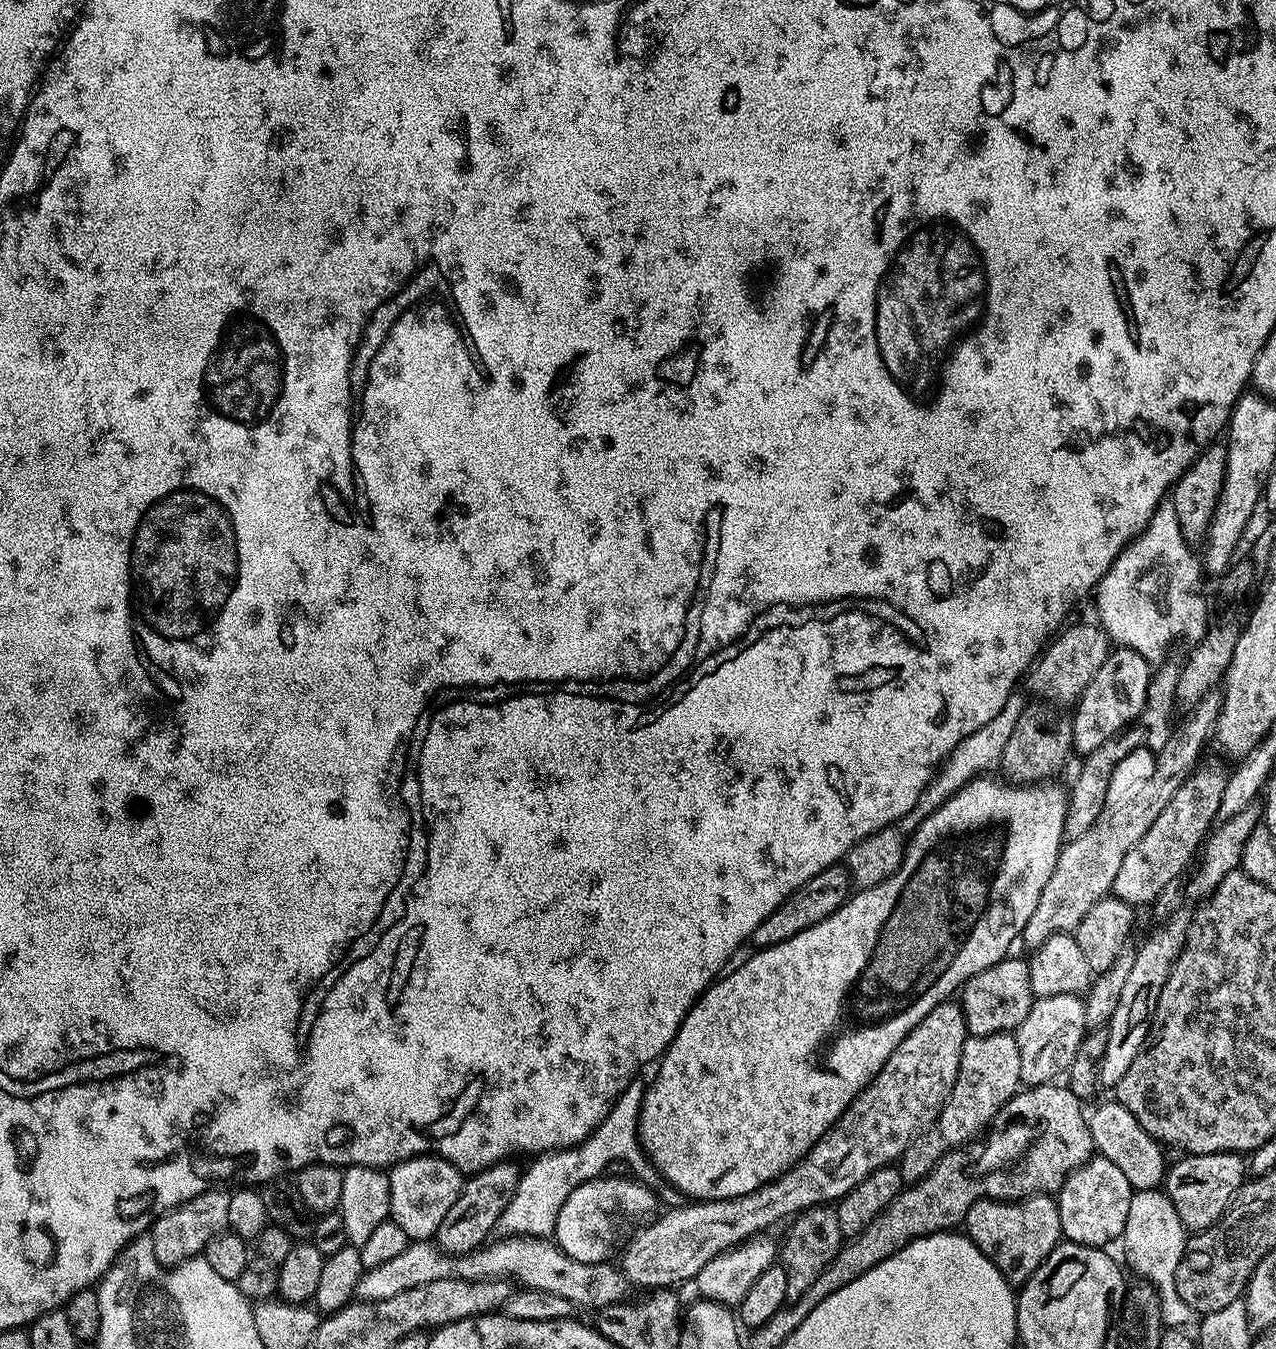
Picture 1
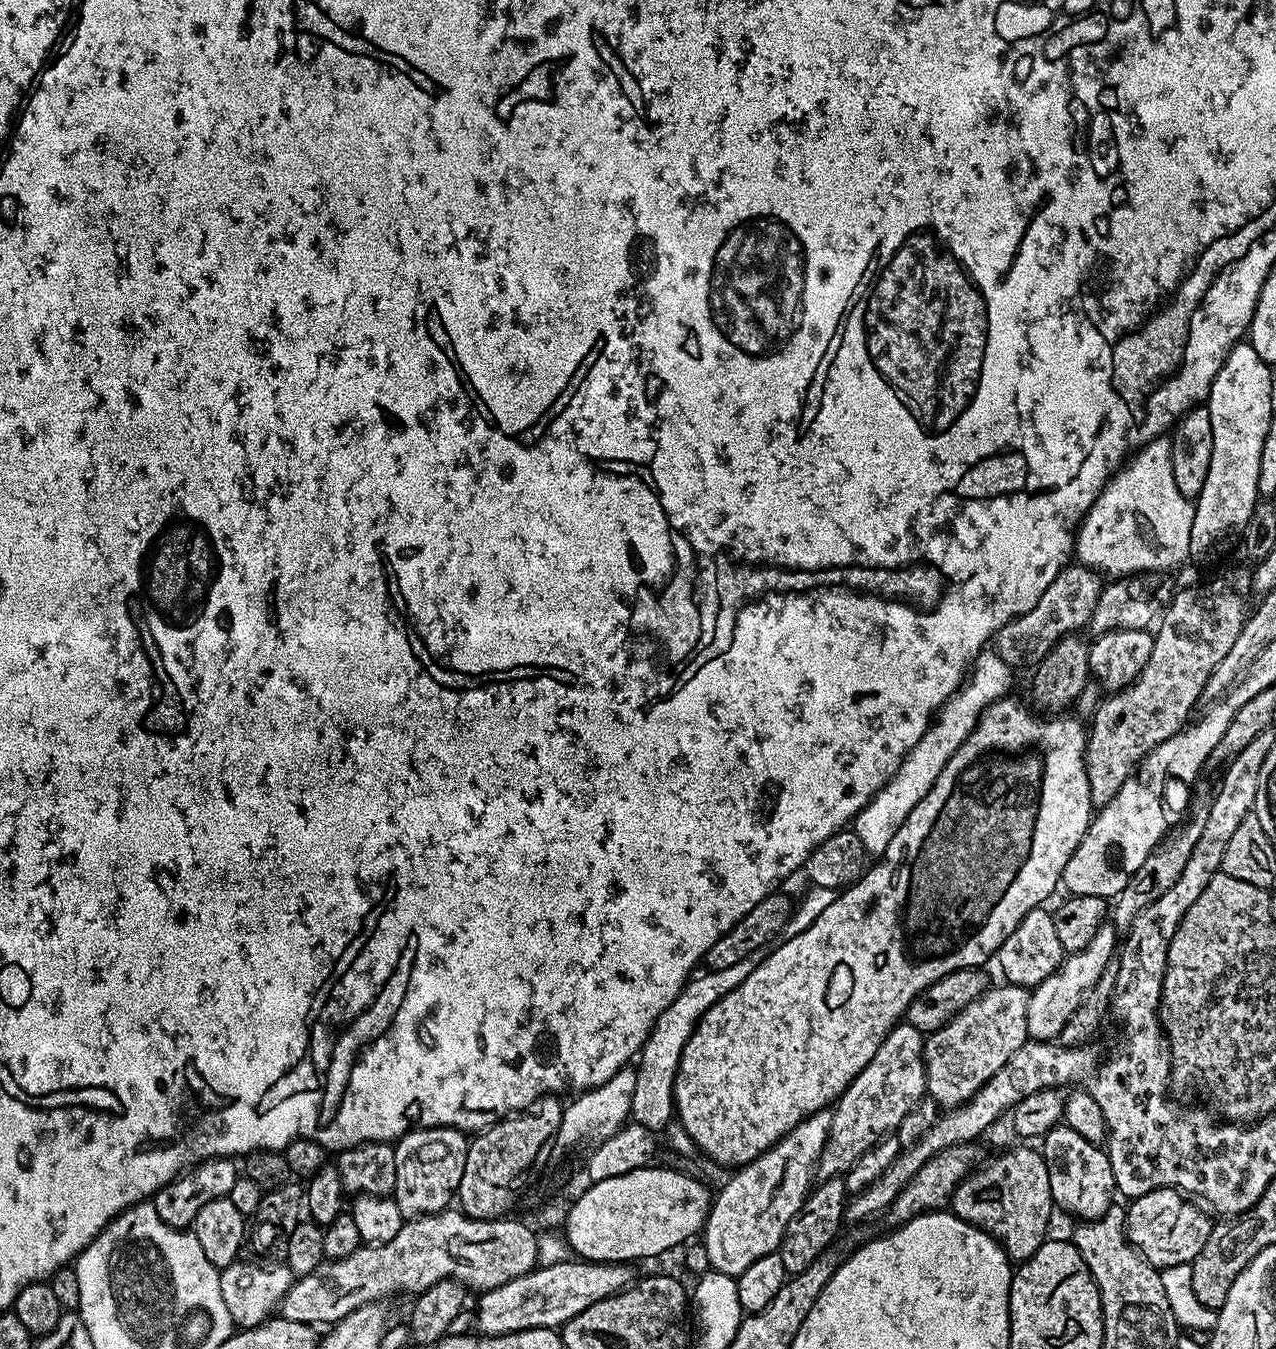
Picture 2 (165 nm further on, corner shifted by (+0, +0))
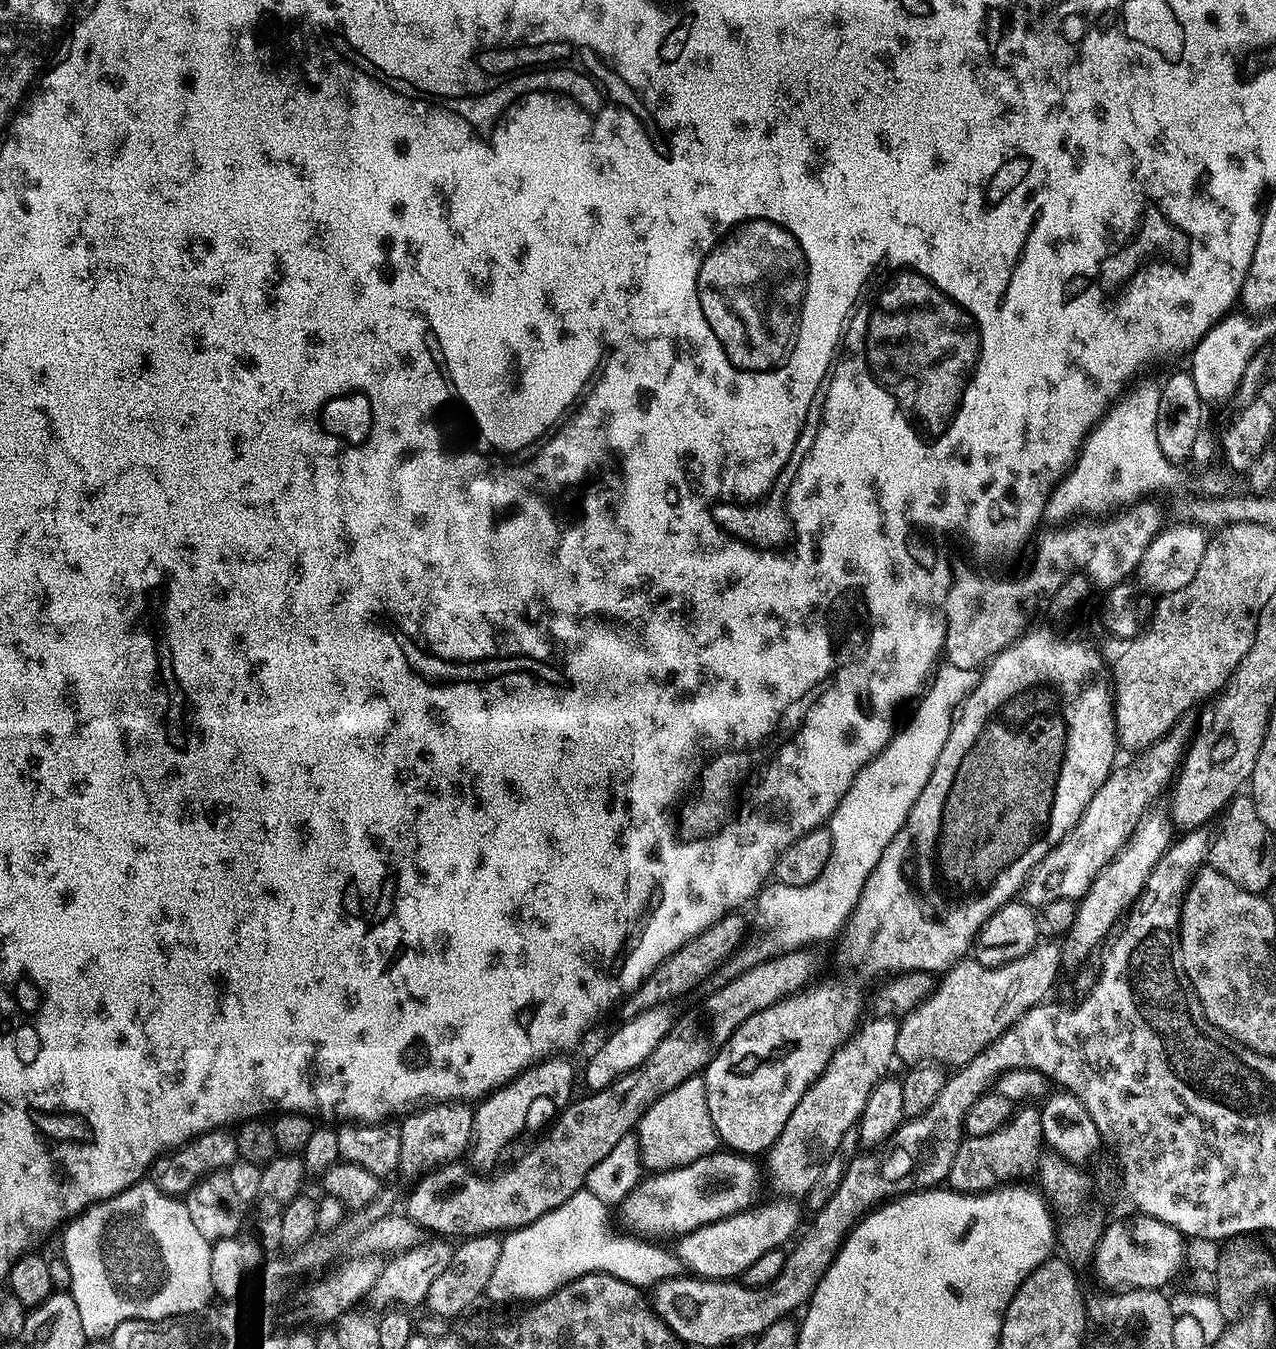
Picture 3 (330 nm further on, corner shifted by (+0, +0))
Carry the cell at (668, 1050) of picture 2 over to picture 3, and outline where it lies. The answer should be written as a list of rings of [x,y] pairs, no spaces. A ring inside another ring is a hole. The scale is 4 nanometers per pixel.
[[[947,662],[941,663],[935,669],[926,691],[919,697],[918,703],[915,705],[917,708],[916,713],[912,716],[912,721],[905,728],[903,725],[893,735],[888,745],[857,774],[850,790],[846,790],[842,802],[838,802],[838,806],[832,811],[832,818],[826,825],[832,835],[832,853],[830,862],[826,862],[822,874],[818,878],[814,878],[814,882],[810,882],[810,886],[786,886],[772,882],[760,889],[754,900],[754,905],[756,904],[754,931],[737,948],[729,960],[722,967],[716,969],[713,976],[708,977],[706,983],[702,985],[705,993],[726,986],[726,982],[738,978],[738,974],[771,960],[774,956],[781,956],[784,952],[807,949],[807,944],[828,940],[832,935],[833,939],[843,929],[845,921],[848,920],[849,914],[854,910],[854,906],[862,894],[862,886],[866,886],[866,878],[870,878],[874,866],[878,866],[878,858],[882,858],[882,850],[886,850],[886,846],[890,846],[894,834],[898,834],[898,830],[902,830],[914,802],[918,802],[918,794],[922,794],[926,782],[930,782],[930,774],[934,774],[938,754],[942,754],[942,746],[946,746],[946,738],[950,738],[952,722],[958,715],[958,709],[964,703],[964,699],[976,689],[976,683],[979,682],[980,677],[981,673],[977,669],[962,670],[962,666],[954,666]]]

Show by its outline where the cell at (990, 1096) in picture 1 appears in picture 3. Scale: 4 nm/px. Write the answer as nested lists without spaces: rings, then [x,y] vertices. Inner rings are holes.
[[[1040,942],[1024,957],[997,968],[982,966],[975,958],[952,965],[939,977],[930,998],[899,1021],[895,1059],[904,1066],[931,1062],[948,1070],[968,1064],[1034,1005],[1045,1003],[1044,995],[1062,972],[1060,950],[1059,943]]]

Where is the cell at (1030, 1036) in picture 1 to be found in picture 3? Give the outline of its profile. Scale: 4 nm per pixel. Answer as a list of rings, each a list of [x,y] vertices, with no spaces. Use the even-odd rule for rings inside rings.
[[[1164,814],[1152,815],[1145,815],[1134,834],[1124,844],[1124,849],[1100,871],[1090,890],[1078,901],[1074,926],[1070,926],[1068,935],[1063,937],[1060,950],[1060,963],[1065,969],[1077,969],[1088,955],[1101,947],[1100,943],[1103,945],[1109,939],[1110,933],[1142,894],[1158,858],[1162,858],[1164,851],[1172,844],[1174,829],[1169,817]]]

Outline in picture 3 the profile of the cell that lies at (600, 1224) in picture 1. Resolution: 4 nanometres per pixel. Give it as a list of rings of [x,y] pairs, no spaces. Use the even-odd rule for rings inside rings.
[[[719,1150],[684,1168],[657,1171],[643,1177],[620,1204],[622,1220],[629,1231],[648,1238],[679,1238],[715,1220],[743,1212],[753,1201],[756,1168],[749,1157],[731,1150]]]

